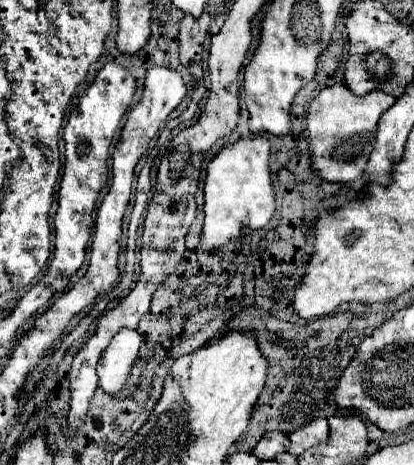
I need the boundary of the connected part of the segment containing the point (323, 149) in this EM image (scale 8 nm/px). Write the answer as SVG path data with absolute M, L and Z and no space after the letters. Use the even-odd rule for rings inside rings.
M345 84L323 88L311 102L307 112L309 160L315 176L327 182L349 182L363 174L365 160L375 146L377 120L395 104L395 96L373 90L363 96L353 94Z

